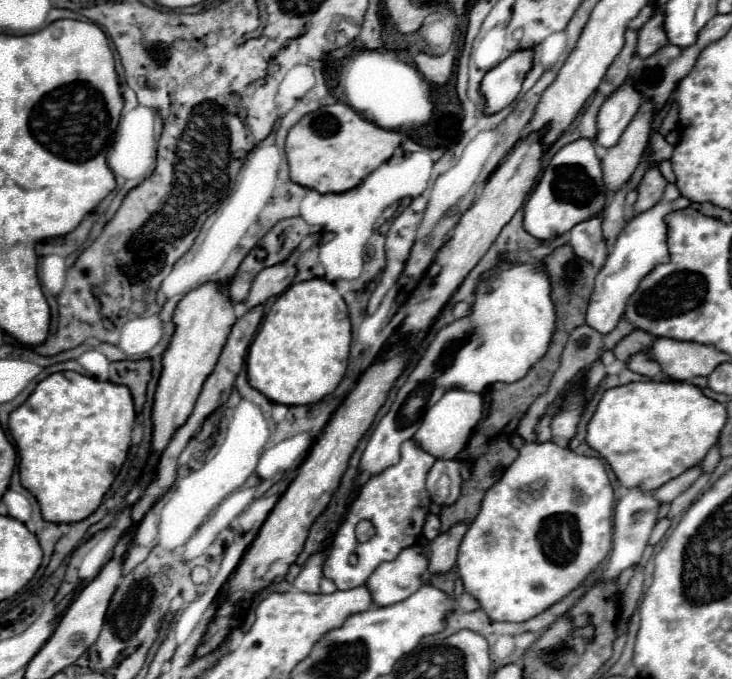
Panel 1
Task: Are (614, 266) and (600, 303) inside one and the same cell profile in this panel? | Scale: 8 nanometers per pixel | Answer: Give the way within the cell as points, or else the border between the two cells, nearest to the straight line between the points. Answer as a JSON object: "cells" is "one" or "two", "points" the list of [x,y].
{"cells":"one","points":[[601,277],[601,294]]}

